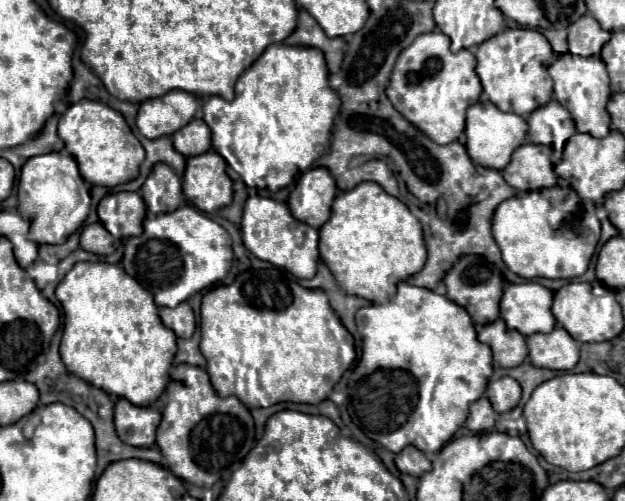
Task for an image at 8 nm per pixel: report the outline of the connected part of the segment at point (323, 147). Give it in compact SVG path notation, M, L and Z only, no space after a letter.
M270 44L264 54L238 76L236 96L232 102L226 102L220 96L210 96L204 102L204 122L212 130L212 146L226 160L227 174L232 180L241 180L252 188L268 188L276 192L292 184L328 150L330 130L338 110L340 98L328 86L328 70L320 50Z

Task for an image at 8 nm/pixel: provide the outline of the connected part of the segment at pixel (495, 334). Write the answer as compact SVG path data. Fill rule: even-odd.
M502 318L494 320L492 324L484 324L478 332L478 340L492 348L494 364L502 368L516 368L528 356L524 336L516 330L510 330Z

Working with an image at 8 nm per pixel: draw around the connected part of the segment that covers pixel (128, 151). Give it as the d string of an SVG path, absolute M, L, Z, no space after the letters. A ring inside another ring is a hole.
M80 100L72 104L58 122L58 136L64 140L66 150L76 158L84 180L94 186L112 188L126 184L138 176L140 164L144 162L144 148L132 134L124 116L102 102Z

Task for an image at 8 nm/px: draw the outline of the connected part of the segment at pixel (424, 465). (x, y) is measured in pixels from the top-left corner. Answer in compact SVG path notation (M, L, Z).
M406 446L402 452L396 454L396 466L402 474L412 474L412 476L420 476L432 470L428 456L412 446Z

